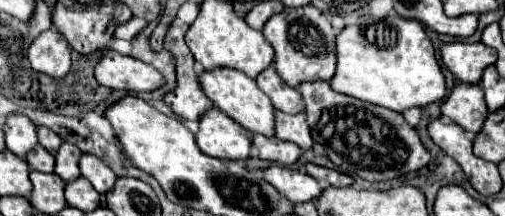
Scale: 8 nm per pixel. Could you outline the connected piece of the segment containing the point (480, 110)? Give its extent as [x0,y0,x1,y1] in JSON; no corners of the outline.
[441,83,489,135]

